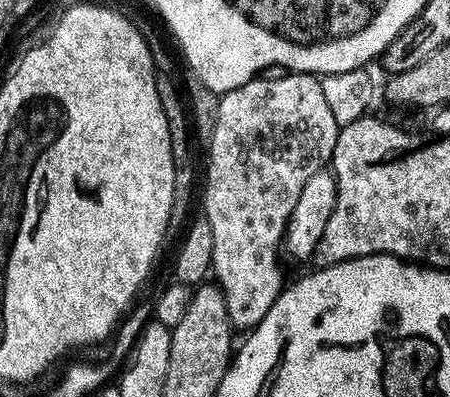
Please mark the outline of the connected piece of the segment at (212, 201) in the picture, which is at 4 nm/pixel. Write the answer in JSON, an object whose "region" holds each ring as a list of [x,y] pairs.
{"region":[[[303,73],[281,75],[284,75],[281,79],[257,77],[238,89],[223,92],[219,96],[218,121],[212,143],[206,147],[208,180],[204,183],[202,215],[208,220],[210,233],[214,233],[211,274],[226,297],[226,313],[236,329],[257,327],[284,290],[286,278],[280,268],[280,259],[290,213],[306,181],[329,166],[341,129],[341,124],[334,121],[334,112],[322,94],[317,76]]]}

